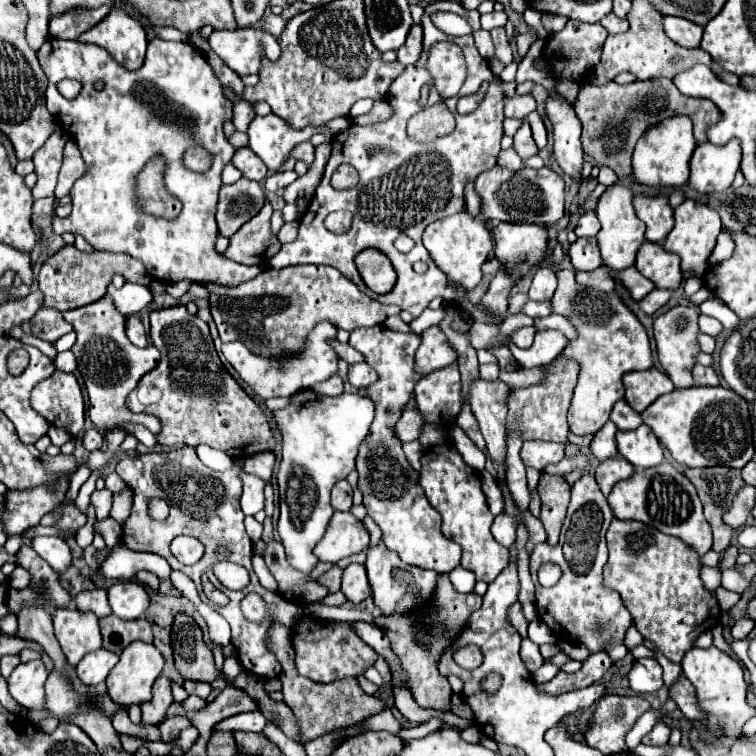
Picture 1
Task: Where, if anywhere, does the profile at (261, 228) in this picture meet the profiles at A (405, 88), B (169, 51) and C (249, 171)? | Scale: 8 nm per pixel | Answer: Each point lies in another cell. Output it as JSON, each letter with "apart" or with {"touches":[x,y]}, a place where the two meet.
{"A":{"touches":[274,255]},"B":{"touches":[241,262]},"C":"apart"}

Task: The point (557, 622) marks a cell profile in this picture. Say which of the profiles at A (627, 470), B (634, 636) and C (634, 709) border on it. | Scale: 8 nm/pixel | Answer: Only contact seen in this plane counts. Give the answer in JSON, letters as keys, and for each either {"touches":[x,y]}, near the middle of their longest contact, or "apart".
{"A":{"touches":[598,484]},"B":{"touches":[626,632]},"C":"apart"}

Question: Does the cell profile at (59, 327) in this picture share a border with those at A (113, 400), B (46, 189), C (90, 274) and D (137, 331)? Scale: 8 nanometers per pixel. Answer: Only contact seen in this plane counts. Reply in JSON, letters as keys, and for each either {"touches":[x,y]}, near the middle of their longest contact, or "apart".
{"A":{"touches":[67,321]},"B":"apart","C":{"touches":[52,308]},"D":"apart"}

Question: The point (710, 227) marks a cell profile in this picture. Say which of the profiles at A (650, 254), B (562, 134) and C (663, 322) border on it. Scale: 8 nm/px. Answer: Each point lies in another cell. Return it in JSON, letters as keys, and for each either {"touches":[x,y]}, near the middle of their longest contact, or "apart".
{"A":{"touches":[675,255]},"B":"apart","C":"apart"}

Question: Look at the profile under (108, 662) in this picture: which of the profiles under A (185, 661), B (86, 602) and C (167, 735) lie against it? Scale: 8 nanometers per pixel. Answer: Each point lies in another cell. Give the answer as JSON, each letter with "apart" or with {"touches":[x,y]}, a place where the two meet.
{"A":"apart","B":"apart","C":"apart"}

